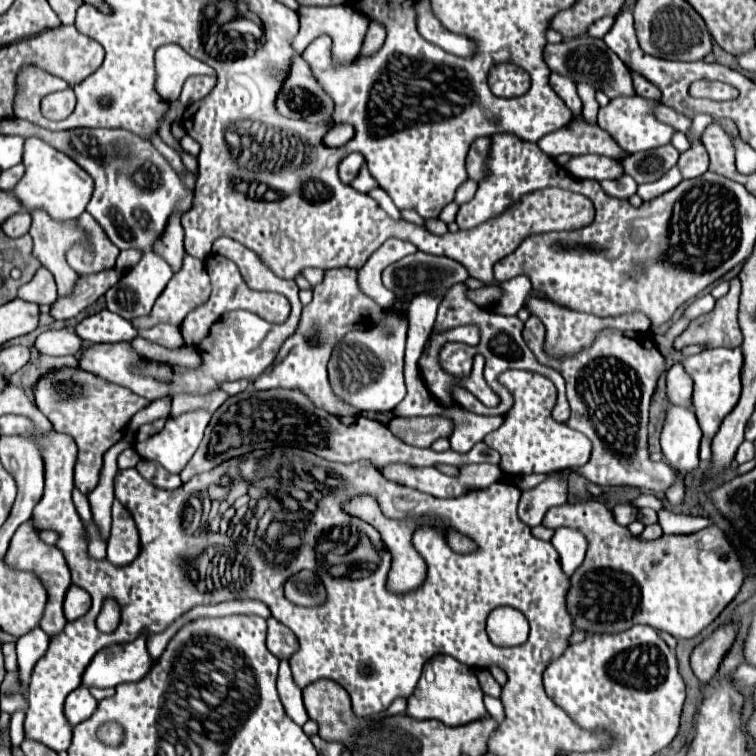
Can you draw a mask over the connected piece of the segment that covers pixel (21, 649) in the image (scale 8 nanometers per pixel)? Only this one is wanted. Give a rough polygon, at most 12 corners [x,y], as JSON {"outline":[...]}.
{"outline":[[39,626],[17,638],[19,676],[25,688],[49,636]]}

